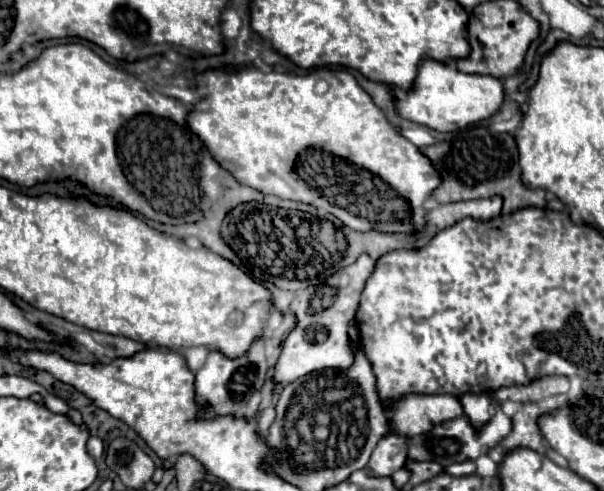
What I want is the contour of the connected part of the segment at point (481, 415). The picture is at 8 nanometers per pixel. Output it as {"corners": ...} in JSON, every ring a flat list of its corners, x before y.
{"corners":[[462,394,460,404,462,404,462,410,464,410,466,418,470,420,470,424,474,424,474,428,482,428,482,424,486,424,486,420,490,420,488,394]]}

